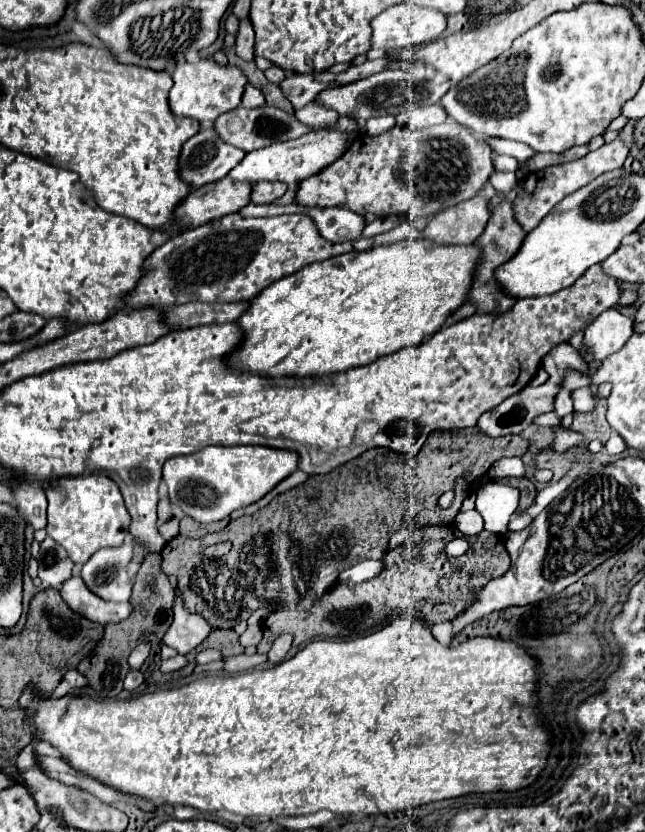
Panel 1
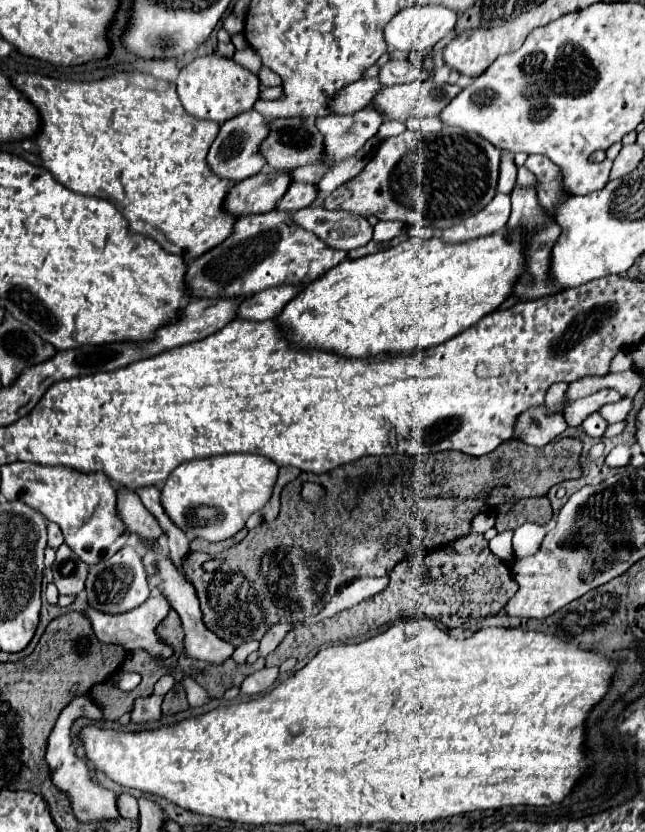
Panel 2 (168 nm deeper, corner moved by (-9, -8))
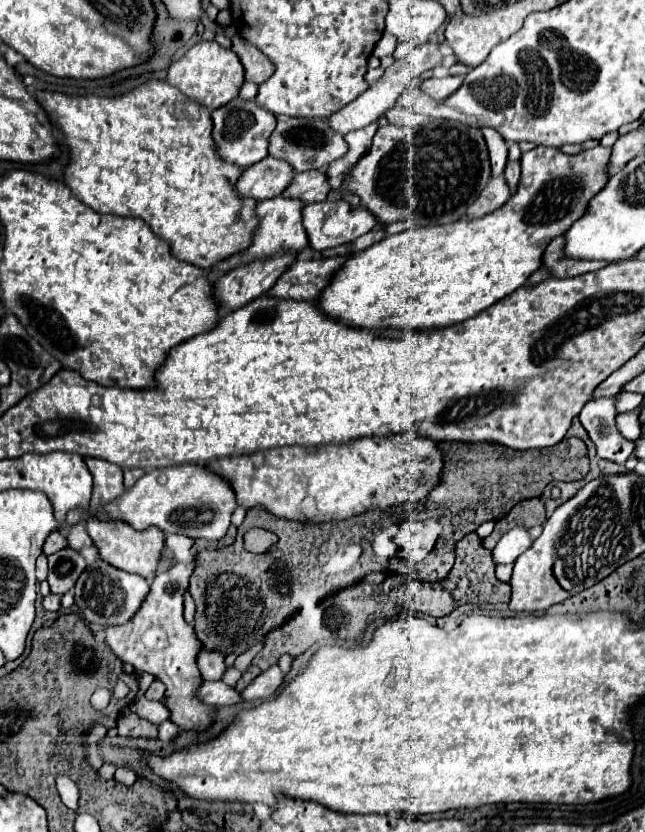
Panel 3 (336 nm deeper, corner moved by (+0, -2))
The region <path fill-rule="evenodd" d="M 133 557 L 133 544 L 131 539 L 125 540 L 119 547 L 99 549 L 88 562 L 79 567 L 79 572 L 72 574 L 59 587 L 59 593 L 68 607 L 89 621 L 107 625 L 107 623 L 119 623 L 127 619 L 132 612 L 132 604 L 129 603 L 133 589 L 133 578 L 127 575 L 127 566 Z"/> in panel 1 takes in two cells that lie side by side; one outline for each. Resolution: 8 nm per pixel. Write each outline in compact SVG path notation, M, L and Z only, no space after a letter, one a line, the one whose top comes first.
M128 538L120 548L96 551L79 567L79 572L90 591L100 599L113 603L129 602L133 578L127 575L127 566L132 557L133 544Z
M80 572L72 574L59 587L59 593L68 607L89 621L107 625L127 619L132 612L129 602L113 603L100 599L84 583Z

